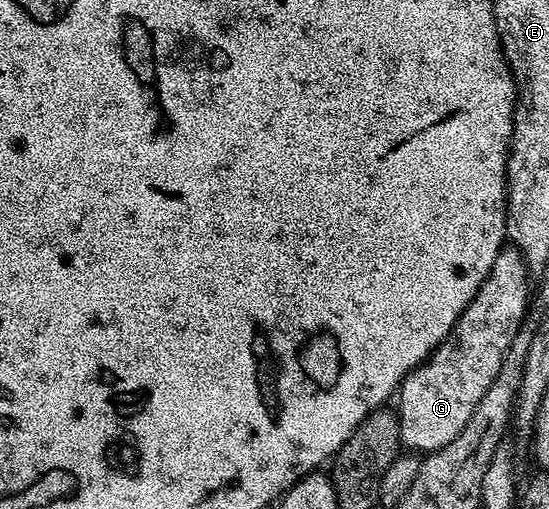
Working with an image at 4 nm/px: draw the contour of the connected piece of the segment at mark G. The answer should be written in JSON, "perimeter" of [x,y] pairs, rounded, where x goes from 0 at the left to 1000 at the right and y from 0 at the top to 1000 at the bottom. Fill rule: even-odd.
{"perimeter":[[[936,481],[918,483],[905,513],[898,513],[891,544],[876,560],[876,568],[869,568],[862,591],[854,591],[851,605],[838,615],[836,629],[829,633],[829,644],[821,648],[814,668],[734,747],[723,770],[727,866],[743,888],[800,886],[818,874],[818,866],[825,866],[825,859],[832,859],[840,843],[847,843],[854,819],[862,819],[862,804],[869,804],[869,788],[876,788],[876,780],[883,780],[883,764],[898,756],[898,741],[905,741],[934,662],[954,640],[953,617],[960,611],[960,540],[964,542],[964,527],[945,487]]]}

